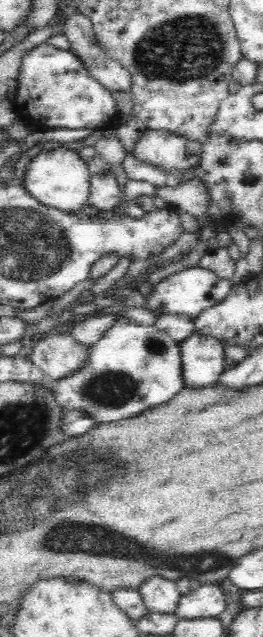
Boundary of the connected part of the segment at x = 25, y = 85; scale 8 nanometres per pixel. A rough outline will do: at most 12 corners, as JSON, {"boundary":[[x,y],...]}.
{"boundary":[[67,50],[21,59],[16,112],[35,130],[119,124],[112,92]]}

